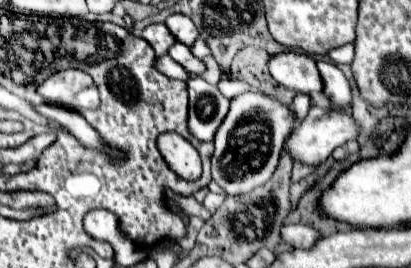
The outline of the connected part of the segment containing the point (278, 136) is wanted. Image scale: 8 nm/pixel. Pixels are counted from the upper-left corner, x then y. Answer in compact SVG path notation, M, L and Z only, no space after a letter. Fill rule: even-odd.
M248 92L230 100L230 112L214 136L214 154L212 154L212 180L230 196L252 192L254 188L266 184L280 158L286 136L294 128L292 110L278 100L262 94ZM240 160L240 162L230 162Z

